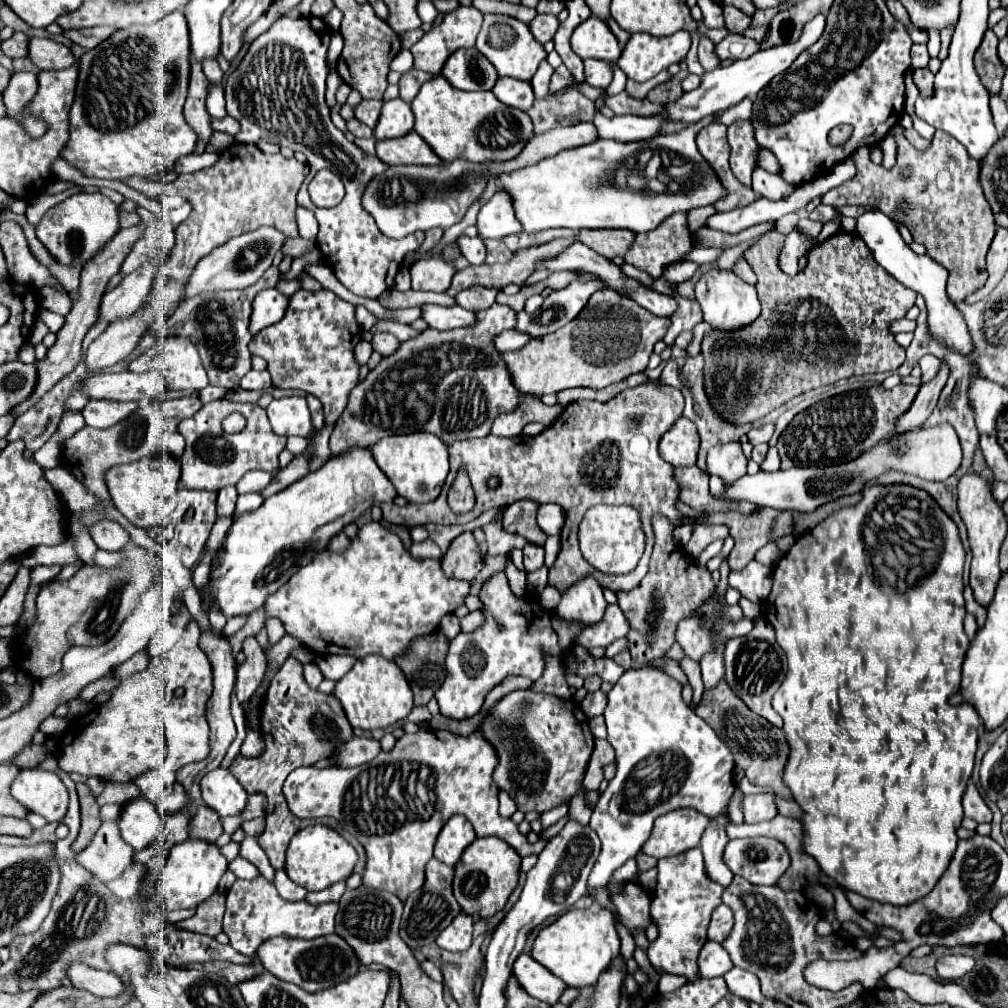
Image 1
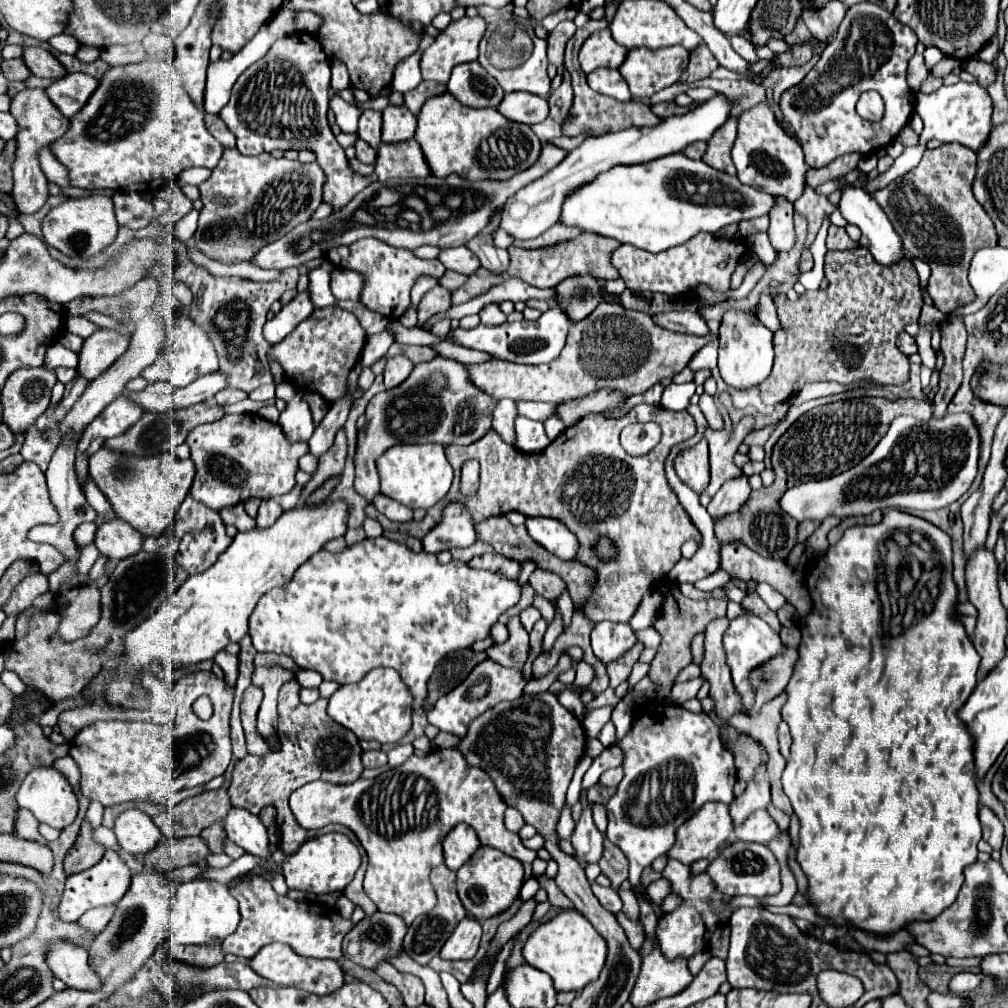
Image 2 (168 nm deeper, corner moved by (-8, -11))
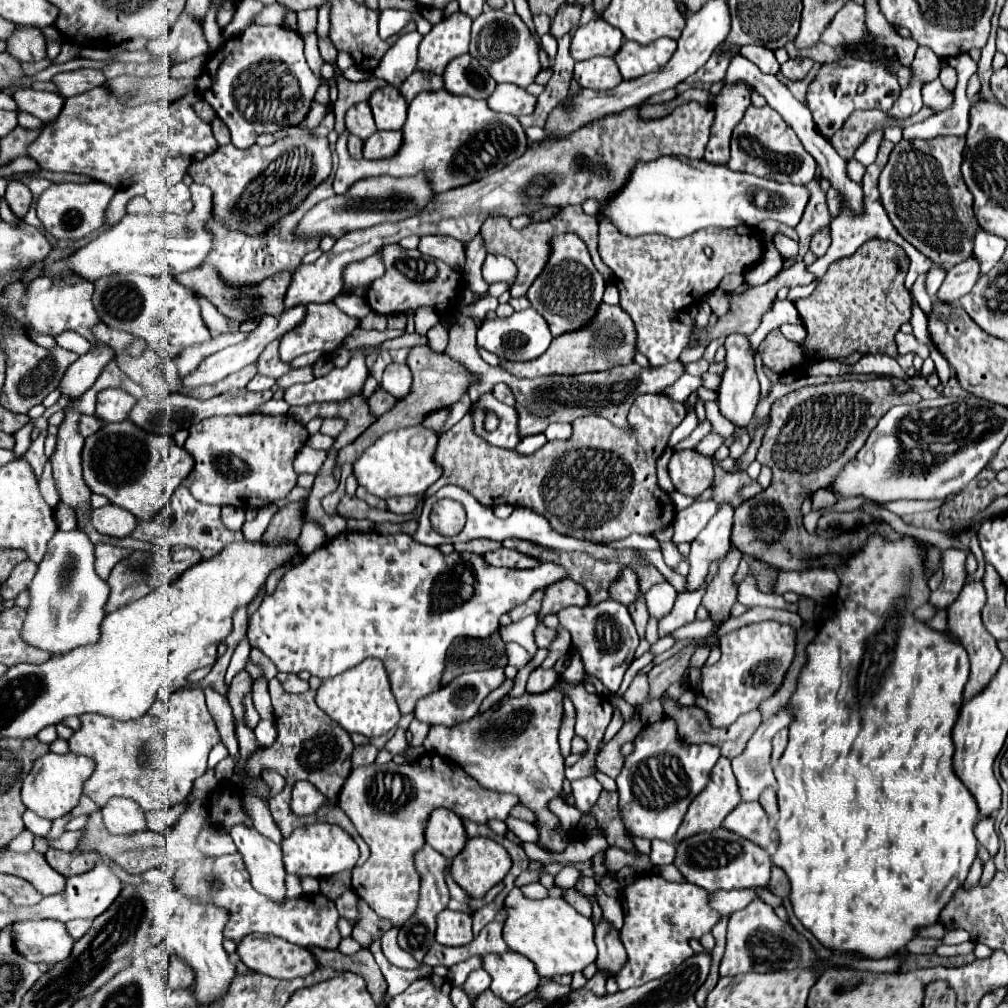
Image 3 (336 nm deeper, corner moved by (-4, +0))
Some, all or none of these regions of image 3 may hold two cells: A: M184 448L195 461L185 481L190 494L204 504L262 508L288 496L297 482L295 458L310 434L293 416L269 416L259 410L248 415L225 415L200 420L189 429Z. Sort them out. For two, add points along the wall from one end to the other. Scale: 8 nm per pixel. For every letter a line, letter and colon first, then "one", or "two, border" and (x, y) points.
A: one

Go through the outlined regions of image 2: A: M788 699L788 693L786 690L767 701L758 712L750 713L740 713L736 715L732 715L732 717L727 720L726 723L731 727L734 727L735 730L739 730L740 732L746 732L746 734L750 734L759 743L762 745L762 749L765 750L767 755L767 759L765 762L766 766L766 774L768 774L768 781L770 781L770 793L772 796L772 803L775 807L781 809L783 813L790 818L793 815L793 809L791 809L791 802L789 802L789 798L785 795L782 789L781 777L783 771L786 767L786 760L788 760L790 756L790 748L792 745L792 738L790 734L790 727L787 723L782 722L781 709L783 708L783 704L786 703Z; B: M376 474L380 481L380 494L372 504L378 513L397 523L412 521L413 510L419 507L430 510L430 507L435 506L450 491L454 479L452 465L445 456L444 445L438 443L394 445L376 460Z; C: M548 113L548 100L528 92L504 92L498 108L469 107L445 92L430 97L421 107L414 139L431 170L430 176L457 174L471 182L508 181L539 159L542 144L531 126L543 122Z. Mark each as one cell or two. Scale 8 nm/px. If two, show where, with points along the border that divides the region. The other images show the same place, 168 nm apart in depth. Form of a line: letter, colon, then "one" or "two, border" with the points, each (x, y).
A: two, border (781, 721), (777, 727), (777, 745), (780, 754), (786, 759)
B: two, border (380, 494), (389, 496), (412, 510)
C: two, border (498, 108), (507, 118), (530, 126)

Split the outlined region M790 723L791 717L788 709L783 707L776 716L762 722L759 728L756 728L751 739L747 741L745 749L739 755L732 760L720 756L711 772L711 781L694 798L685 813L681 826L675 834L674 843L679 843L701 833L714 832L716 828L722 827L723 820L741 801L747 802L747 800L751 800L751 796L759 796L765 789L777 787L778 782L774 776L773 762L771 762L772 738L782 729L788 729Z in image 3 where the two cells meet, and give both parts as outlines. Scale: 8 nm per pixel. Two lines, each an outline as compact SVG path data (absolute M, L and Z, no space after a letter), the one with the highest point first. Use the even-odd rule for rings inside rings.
M787 707L781 708L776 716L762 722L759 728L756 728L751 739L747 741L745 749L731 760L733 773L735 779L737 779L738 791L739 795L741 795L742 802L751 800L751 796L759 796L759 794L763 793L764 790L769 787L777 787L778 782L774 776L773 762L771 762L772 738L782 729L788 729L790 723L791 717Z
M720 756L717 764L713 767L711 772L711 781L691 802L681 826L679 826L675 837L674 843L679 843L687 840L691 836L699 835L701 833L714 832L716 828L722 827L723 820L728 816L729 812L736 808L741 802L741 795L739 795L737 779L735 779L731 760Z

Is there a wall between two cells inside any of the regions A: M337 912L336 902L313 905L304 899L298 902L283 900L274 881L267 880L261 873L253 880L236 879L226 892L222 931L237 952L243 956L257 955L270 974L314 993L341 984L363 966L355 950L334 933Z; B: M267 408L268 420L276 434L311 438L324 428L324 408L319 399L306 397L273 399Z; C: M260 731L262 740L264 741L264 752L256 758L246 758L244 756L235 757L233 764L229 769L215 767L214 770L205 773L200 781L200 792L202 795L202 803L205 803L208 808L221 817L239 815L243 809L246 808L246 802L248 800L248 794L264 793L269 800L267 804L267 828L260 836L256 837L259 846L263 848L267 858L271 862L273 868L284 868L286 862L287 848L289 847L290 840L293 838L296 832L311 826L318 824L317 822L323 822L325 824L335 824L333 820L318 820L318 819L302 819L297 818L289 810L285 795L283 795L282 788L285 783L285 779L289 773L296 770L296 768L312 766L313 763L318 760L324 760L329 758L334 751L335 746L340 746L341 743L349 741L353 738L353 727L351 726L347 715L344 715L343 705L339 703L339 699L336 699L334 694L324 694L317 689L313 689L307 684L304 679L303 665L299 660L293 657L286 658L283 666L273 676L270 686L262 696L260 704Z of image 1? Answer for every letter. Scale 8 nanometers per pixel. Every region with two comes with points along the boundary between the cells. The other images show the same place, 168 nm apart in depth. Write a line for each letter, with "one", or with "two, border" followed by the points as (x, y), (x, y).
A: two, border (333, 933), (327, 933), (310, 939), (273, 936), (258, 948), (257, 954)
B: two, border (306, 397), (305, 401), (314, 432)
C: two, border (228, 769), (238, 781), (248, 793)

